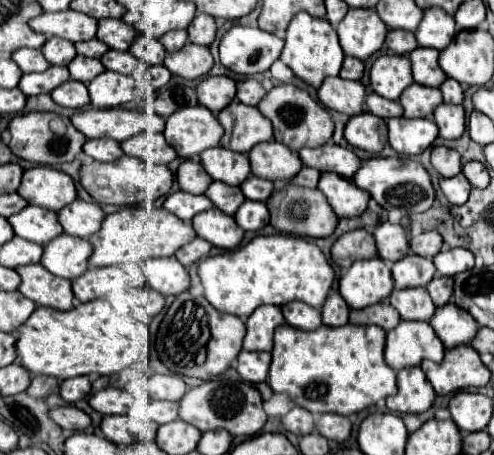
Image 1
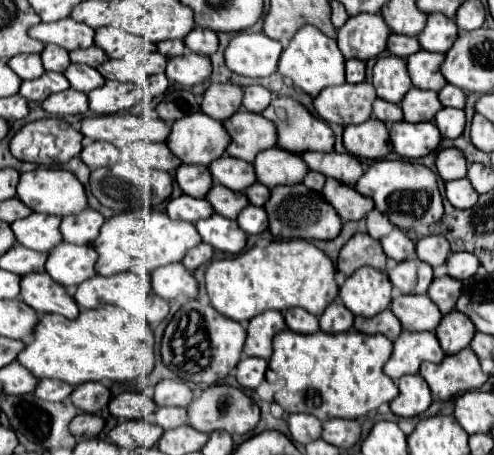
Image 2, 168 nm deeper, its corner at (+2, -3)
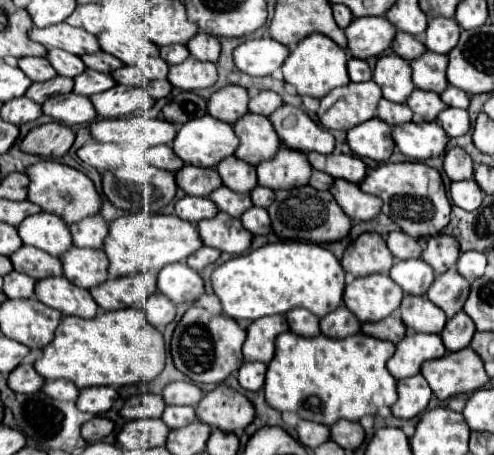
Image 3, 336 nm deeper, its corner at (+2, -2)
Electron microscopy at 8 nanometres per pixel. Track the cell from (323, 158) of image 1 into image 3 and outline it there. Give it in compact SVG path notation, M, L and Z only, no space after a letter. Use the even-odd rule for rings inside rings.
M310 152L308 160L312 164L314 170L320 172L328 172L334 178L344 178L348 182L360 184L360 180L364 180L366 176L366 164L358 158L358 156L346 156L346 154L316 154Z

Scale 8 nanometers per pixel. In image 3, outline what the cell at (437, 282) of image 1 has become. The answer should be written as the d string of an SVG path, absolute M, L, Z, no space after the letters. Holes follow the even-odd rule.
M450 268L448 272L436 276L434 284L428 290L428 300L442 308L448 318L458 314L464 306L464 300L470 294L470 284L456 272L456 268Z

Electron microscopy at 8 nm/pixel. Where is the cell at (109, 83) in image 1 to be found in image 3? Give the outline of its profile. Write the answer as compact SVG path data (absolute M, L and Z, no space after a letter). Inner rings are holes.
M116 84L114 88L94 94L92 104L98 112L98 116L104 118L118 118L118 116L128 116L132 112L136 112L138 108L144 106L144 102L148 102L148 106L152 106L152 98L148 96L148 92L144 88L132 88L132 86L122 86Z

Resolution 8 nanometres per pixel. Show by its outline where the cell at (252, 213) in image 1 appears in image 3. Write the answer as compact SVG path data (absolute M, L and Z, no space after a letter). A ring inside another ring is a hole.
M250 208L248 212L242 214L242 224L244 228L248 228L254 236L256 234L268 234L272 228L270 228L270 218L268 218L268 212L264 208Z

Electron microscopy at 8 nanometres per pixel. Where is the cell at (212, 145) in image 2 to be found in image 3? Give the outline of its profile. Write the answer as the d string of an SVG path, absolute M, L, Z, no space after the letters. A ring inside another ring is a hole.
M206 114L188 120L188 124L178 130L172 148L184 164L214 168L220 160L234 154L238 148L238 136L230 124Z

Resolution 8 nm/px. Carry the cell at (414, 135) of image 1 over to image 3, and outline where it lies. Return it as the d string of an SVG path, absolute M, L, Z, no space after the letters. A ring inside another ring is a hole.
M406 122L394 128L392 138L402 154L414 158L414 160L428 160L444 154L448 136L444 128L436 122Z

